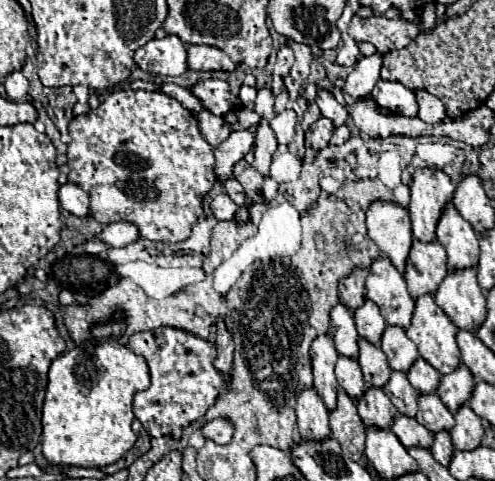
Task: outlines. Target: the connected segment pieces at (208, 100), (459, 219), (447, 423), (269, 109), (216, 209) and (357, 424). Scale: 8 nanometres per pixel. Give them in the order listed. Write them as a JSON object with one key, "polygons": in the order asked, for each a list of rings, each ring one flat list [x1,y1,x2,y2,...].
{"polygons":[[[209,78,209,80,199,80,197,84,191,86,191,94,199,98,205,110,213,112,215,116,225,116,231,110,241,108,239,96,235,96,225,80,219,78]],[[451,202,437,224,437,240,447,250,447,266,451,270,469,268,479,262,479,236]],[[419,394,419,412,415,418,431,432,451,430,455,424,453,414,437,394]],[[263,86,263,88,259,88,257,100,255,100,255,112,257,112,261,118,271,120,271,118,273,118,273,104,275,104,273,88,271,88,271,86]],[[227,194,213,196,209,200,209,208,211,208,211,212,215,214,217,220,231,220,235,216,235,212,237,212,237,204]],[[339,390,337,408,329,412,331,436,339,440,341,448,359,464,363,464,363,448,365,448,365,424,357,414,355,400]]]}

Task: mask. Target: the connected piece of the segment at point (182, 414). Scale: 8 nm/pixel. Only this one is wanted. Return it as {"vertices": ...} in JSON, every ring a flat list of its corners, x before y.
{"vertices":[[157,328,131,336,127,346,149,364,151,386,133,396,133,412,153,438,171,434,173,428,185,428,201,418,227,384,227,378,213,368,217,356,215,344,193,336,191,332]]}

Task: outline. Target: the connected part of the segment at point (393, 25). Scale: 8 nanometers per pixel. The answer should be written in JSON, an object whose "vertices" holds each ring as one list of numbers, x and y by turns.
{"vertices":[[383,14,371,18,353,16,349,22,349,36,355,42,371,42,381,54,387,54,395,48,405,48,423,28,423,20,389,20]]}

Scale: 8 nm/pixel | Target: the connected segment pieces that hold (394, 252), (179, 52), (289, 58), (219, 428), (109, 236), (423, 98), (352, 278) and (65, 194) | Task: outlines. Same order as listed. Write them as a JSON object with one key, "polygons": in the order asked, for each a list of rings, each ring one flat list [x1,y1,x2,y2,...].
{"polygons":[[[373,200,367,208,367,230,371,240,385,252,393,266,403,274,405,260,413,242,409,212,393,200]],[[165,36,161,40,153,38,149,40,145,46,141,46,137,52,135,52,135,64,149,72,149,74,163,74,163,76,179,76,187,70,187,50,185,50,185,44,177,38,177,36]],[[283,46,283,48,279,50,279,54,277,54,277,62,275,62,273,74,285,78,285,76,289,74,291,66,293,66,293,50,291,50,289,46]],[[215,418,215,420,207,422,203,428,205,438,211,438,217,444,229,444,229,440,233,438,233,432,235,432,233,422,225,420,225,418]],[[117,222,117,224,107,224,103,228,103,232,99,234,99,238,107,244,113,244,113,246,125,246,129,242,135,242,139,240,137,236,137,228,133,228,133,224,129,222]],[[421,90,421,92,415,92,417,94,417,104,419,104,419,112,417,116,427,122,427,124,437,124,443,120,445,116,445,106,439,98,435,98,433,94]],[[353,268,353,272,341,280,339,284,339,300,347,304,349,308,359,308,365,298,365,278,367,278,365,268]],[[73,182,61,184,61,188,59,188,59,202,61,202,61,206,67,212,71,212,71,214,75,214,79,218,83,218,83,216,89,214,89,194,83,192]]]}

